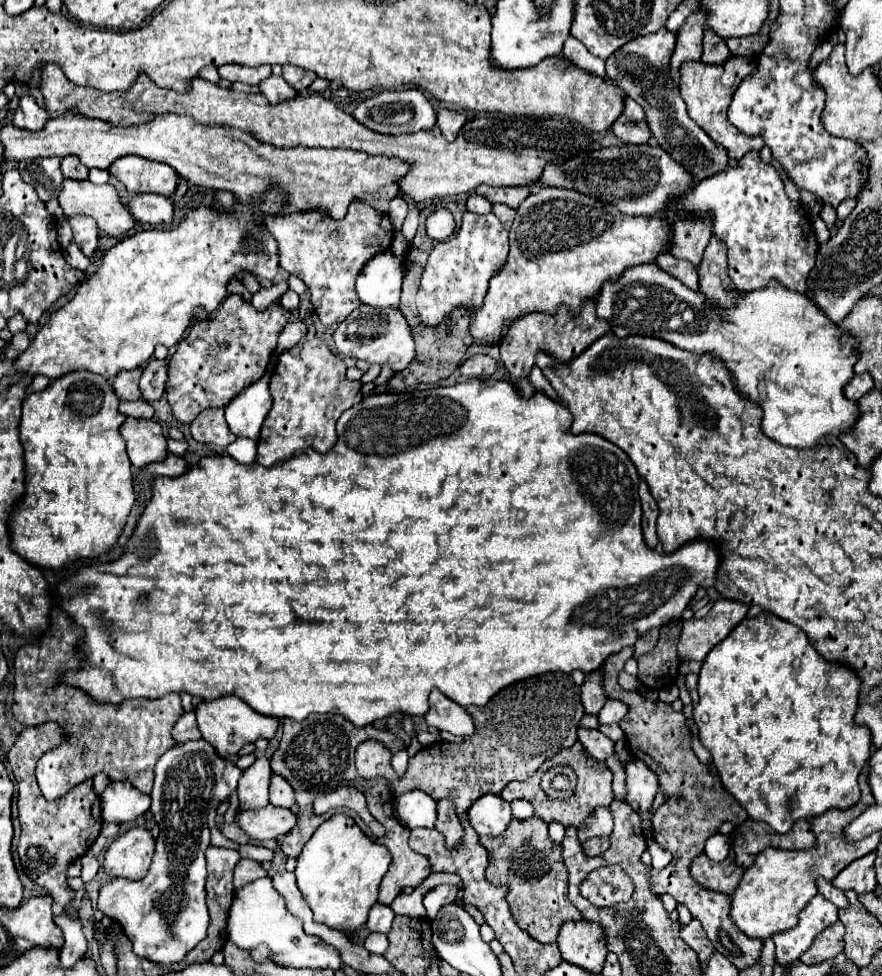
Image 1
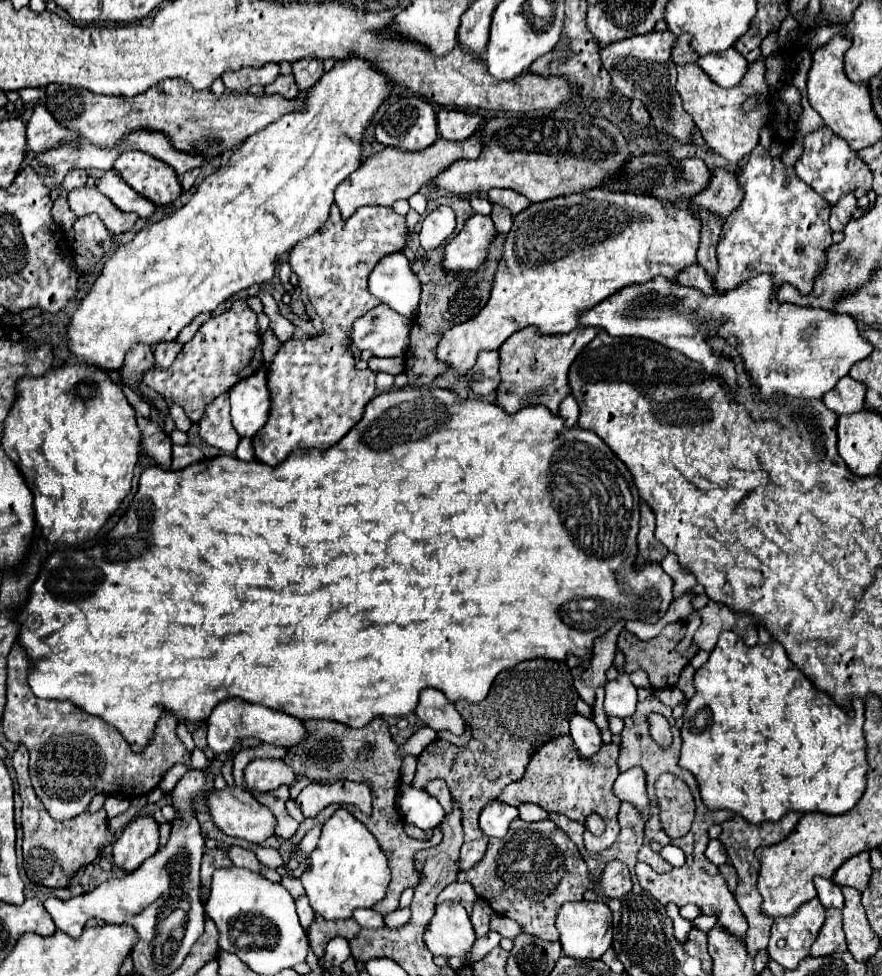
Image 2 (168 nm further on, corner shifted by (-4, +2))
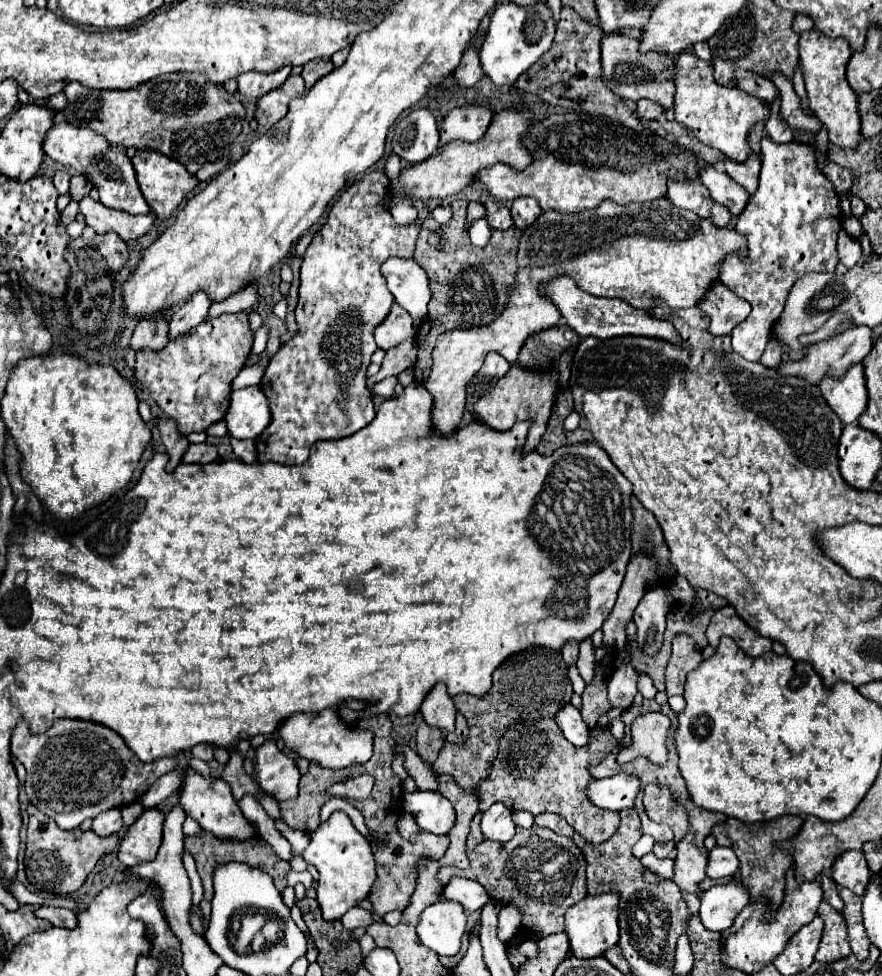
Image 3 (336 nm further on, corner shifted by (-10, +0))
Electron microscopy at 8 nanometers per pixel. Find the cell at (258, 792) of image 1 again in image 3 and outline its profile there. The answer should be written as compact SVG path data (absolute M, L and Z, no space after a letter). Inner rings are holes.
M266 741L262 747L256 749L256 761L254 761L256 781L260 787L270 793L274 799L294 799L298 797L298 781L300 771L294 763L294 759L286 757L276 743Z

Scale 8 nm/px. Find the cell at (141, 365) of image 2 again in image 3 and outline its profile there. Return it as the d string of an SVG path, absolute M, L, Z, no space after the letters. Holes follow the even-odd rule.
M146 319L146 323L138 323L132 335L132 349L138 351L162 351L162 347L166 347L168 343L168 323L166 319L162 319L162 323L150 323Z

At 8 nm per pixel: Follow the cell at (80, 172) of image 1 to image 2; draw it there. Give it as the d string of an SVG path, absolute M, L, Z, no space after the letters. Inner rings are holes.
M74 169L74 171L70 171L66 177L64 177L64 189L66 191L72 191L72 189L76 189L76 187L84 187L86 185L86 181L88 181L88 173L86 171L80 171L80 169Z

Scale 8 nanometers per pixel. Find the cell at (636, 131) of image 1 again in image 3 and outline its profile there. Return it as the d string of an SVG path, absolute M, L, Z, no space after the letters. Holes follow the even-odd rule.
M638 101L636 113L638 113L644 121L656 121L664 111L662 111L662 107L658 107L656 103L650 103L650 101Z

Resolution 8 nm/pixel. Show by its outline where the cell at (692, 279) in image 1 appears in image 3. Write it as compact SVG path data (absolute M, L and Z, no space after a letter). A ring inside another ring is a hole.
M712 283L704 299L696 305L710 317L710 333L712 335L730 335L730 331L740 325L752 311L750 303L740 299L734 291L720 283Z

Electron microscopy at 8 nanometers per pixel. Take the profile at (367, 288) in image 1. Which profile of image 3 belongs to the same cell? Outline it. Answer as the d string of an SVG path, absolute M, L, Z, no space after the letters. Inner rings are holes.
M390 257L382 265L382 277L394 301L404 307L416 325L426 317L426 305L430 301L426 271L414 259Z

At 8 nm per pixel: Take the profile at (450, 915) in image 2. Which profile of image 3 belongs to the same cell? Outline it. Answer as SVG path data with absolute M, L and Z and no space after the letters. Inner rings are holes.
M438 901L426 907L418 923L418 937L422 945L438 955L456 955L466 933L464 909L454 901Z

